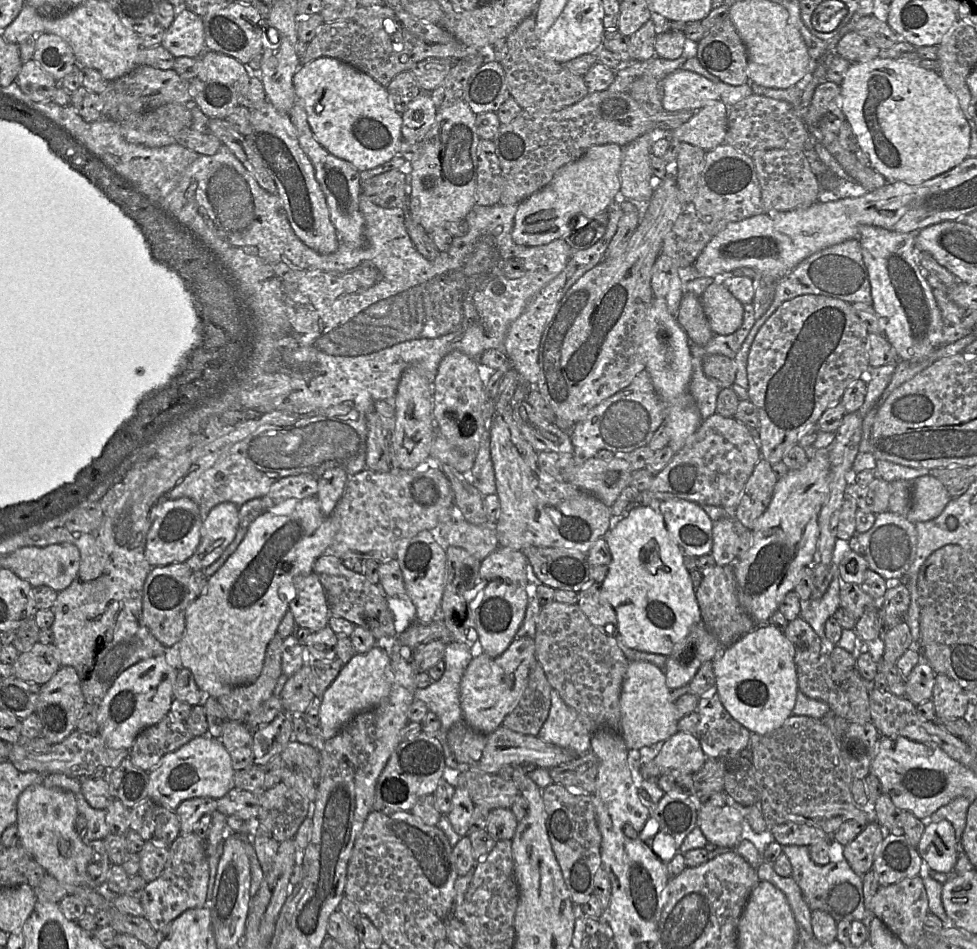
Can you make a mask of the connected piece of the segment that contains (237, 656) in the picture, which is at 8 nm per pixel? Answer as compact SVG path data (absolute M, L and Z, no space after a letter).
M316 496L291 498L264 511L249 525L236 551L208 578L204 592L188 606L185 631L173 650L174 666L189 669L198 688L215 699L234 686L256 681L267 646L294 599L293 579L313 572L316 560L329 552L334 535L334 520L322 513Z

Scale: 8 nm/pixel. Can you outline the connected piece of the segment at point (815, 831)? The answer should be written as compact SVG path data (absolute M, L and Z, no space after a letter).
M792 822L778 824L772 827L770 832L774 841L778 842L781 846L809 846L815 844L819 839L830 840L832 838L832 835L828 835L820 828Z

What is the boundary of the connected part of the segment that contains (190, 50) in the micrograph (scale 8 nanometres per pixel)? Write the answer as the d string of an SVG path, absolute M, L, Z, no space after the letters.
M186 8L178 9L164 33L161 45L175 58L199 58L206 49L202 17Z

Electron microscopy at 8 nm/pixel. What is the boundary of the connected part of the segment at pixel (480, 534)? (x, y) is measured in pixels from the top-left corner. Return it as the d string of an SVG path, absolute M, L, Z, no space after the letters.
M457 507L452 508L449 519L436 527L439 527L447 546L463 548L479 561L500 547L495 524L472 524L464 518Z

